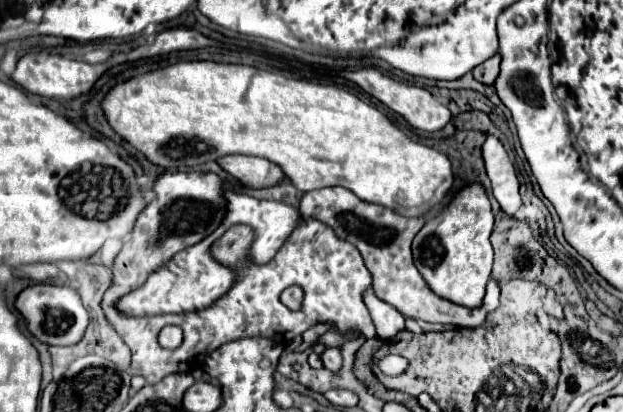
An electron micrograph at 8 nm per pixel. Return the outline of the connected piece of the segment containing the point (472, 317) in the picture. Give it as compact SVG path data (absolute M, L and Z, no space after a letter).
M325 187L325 189L307 191L301 199L301 215L313 217L329 225L339 239L345 239L359 249L365 267L373 277L373 289L377 297L399 309L401 315L411 317L405 320L405 329L412 333L423 332L414 319L441 323L441 325L457 325L457 327L479 327L485 321L487 313L499 307L501 285L495 279L491 279L491 287L487 287L483 305L477 309L467 309L457 303L451 303L429 289L429 285L413 265L413 255L411 255L411 241L425 223L423 217L401 217L393 209L361 201L353 191L345 187Z

